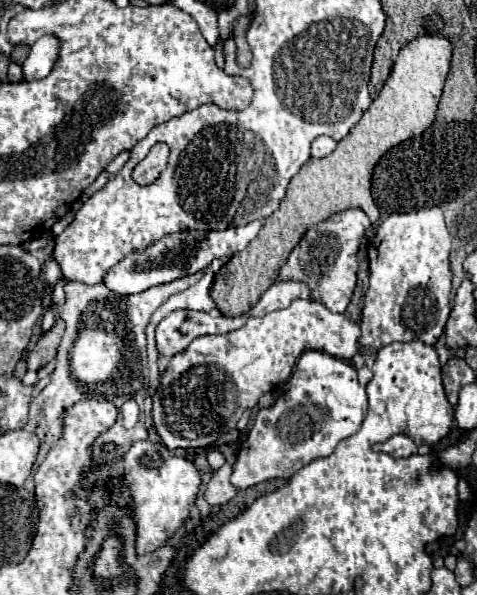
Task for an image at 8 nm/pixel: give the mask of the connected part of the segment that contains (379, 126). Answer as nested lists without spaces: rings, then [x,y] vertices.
[[[418,36],[400,50],[382,92],[352,132],[338,142],[330,156],[320,160],[310,158],[302,166],[302,170],[292,178],[280,208],[264,220],[258,236],[215,275],[211,297],[224,316],[242,316],[248,308],[252,308],[252,304],[256,304],[256,300],[260,300],[260,296],[268,290],[268,284],[278,278],[278,272],[286,264],[292,248],[314,224],[348,208],[364,210],[370,222],[378,220],[378,206],[371,194],[374,166],[390,148],[420,136],[432,126],[446,76],[450,72],[450,58],[452,44],[442,36]]]

